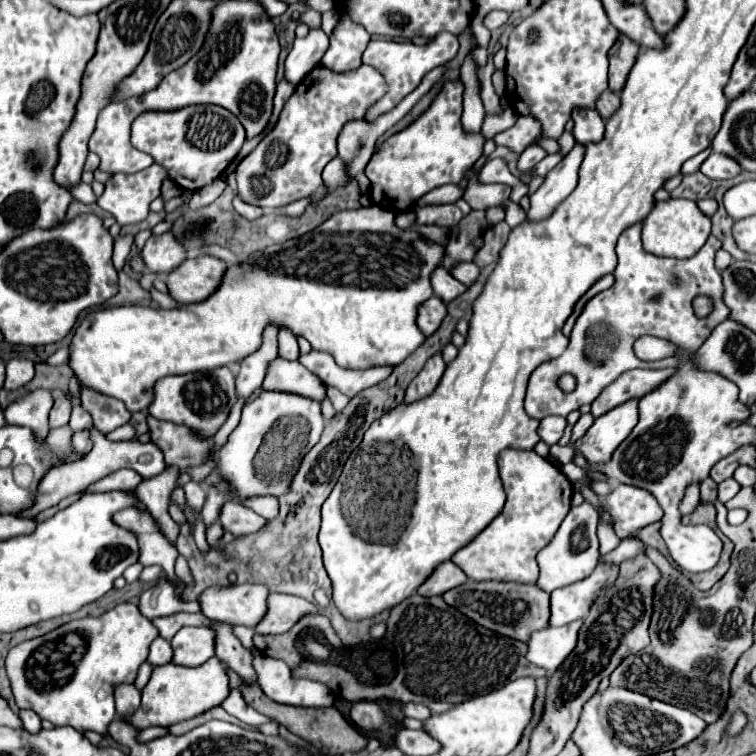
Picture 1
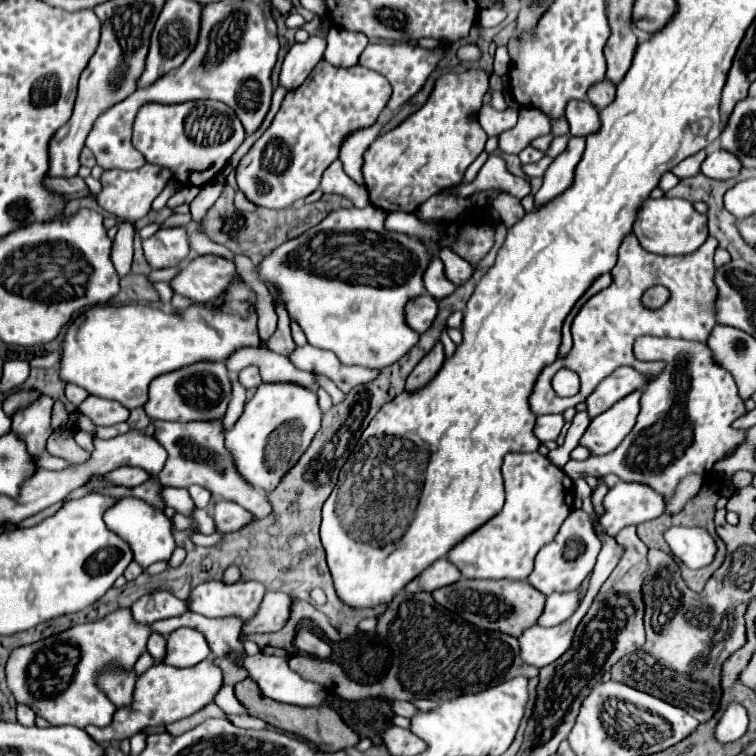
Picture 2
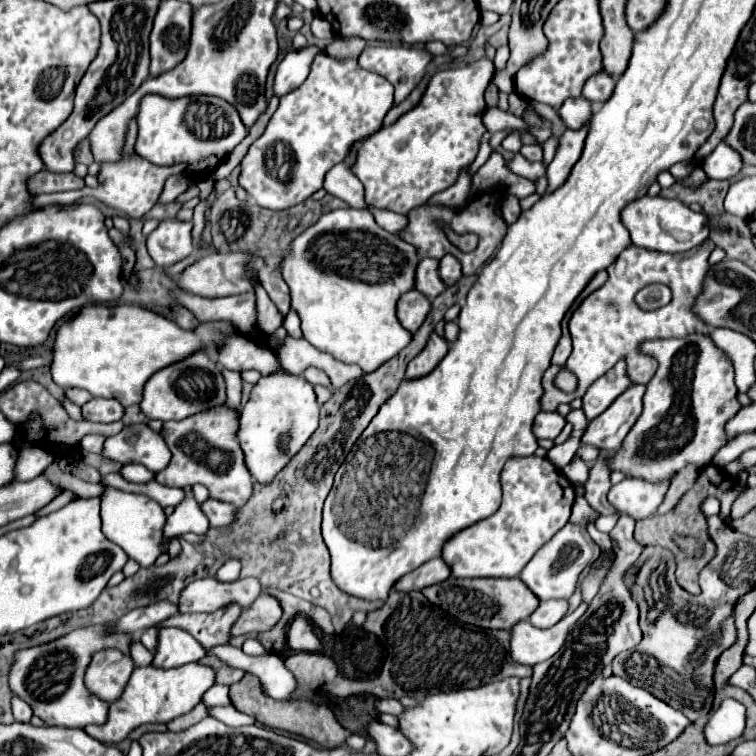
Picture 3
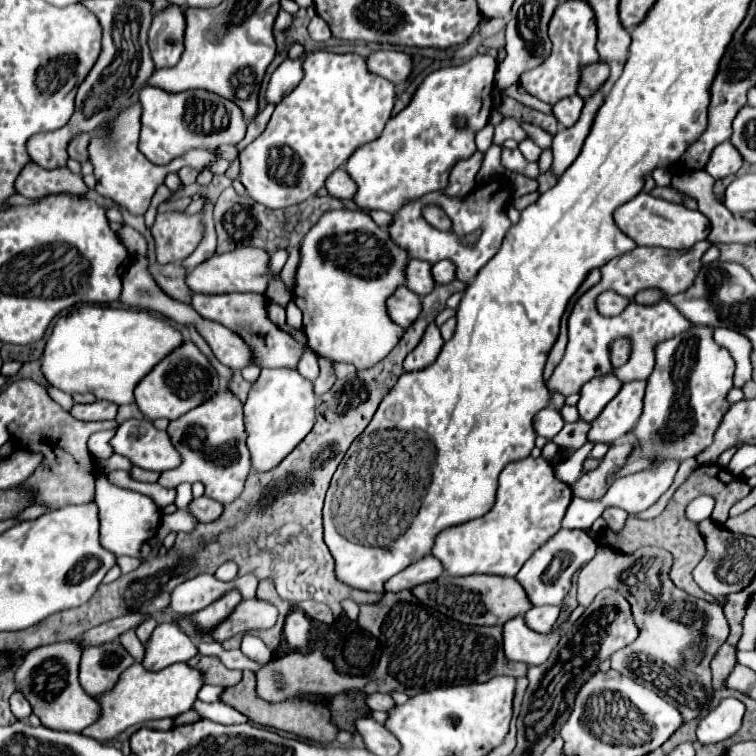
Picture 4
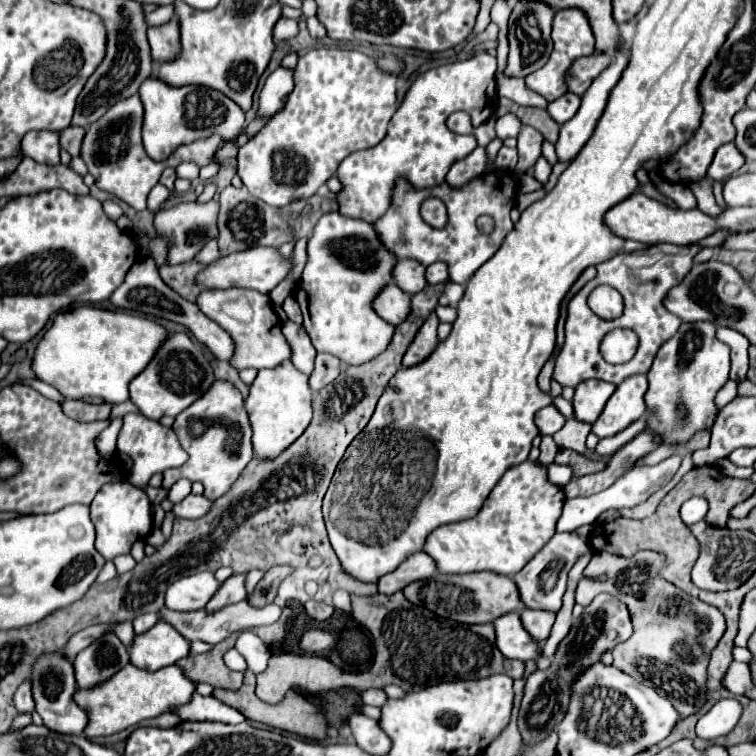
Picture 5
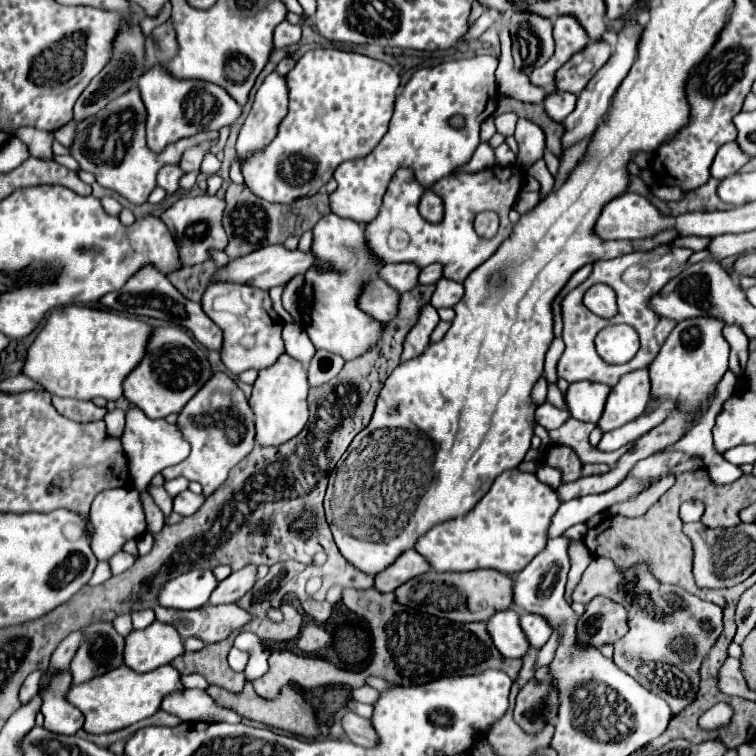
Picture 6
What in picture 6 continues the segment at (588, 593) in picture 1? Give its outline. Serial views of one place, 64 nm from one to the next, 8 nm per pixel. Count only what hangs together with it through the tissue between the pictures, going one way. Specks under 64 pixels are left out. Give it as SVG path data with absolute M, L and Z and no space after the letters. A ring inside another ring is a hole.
M524 612L520 616L520 626L530 642L532 648L540 648L546 644L546 640L550 638L552 634L552 626L544 620L544 616L536 616L536 614L530 614L530 612Z

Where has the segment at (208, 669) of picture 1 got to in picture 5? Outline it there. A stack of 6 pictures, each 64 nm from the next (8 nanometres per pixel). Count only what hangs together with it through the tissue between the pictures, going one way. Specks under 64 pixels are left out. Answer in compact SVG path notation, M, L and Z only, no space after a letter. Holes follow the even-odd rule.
M128 664L126 668L116 672L116 676L102 682L100 686L90 690L78 690L74 694L74 700L82 704L90 716L90 722L84 728L84 736L98 738L98 736L110 736L122 732L128 726L134 726L148 718L156 718L164 712L174 712L178 706L188 704L194 692L196 692L196 684L188 676L184 676L184 670L176 664L160 668L156 672L148 672L136 668L134 664Z

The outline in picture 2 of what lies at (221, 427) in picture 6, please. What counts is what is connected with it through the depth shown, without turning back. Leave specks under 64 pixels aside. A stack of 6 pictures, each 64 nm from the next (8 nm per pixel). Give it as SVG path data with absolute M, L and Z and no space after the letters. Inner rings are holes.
M154 420L154 438L164 446L168 452L168 460L158 474L160 482L166 486L178 486L178 488L188 488L192 484L204 486L206 490L212 492L212 496L232 500L240 504L242 508L250 510L254 516L264 518L268 512L272 512L272 504L268 504L268 498L262 490L248 486L238 472L234 470L230 454L224 450L224 430L220 422L162 422ZM184 432L184 436L182 436ZM184 442L184 444L182 444Z

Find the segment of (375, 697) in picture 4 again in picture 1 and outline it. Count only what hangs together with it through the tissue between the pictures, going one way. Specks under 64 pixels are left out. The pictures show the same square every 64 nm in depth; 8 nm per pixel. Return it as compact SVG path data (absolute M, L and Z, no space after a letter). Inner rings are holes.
M404 704L404 714L410 716L410 718L418 718L418 720L428 720L428 716L432 716L430 708L424 706L424 704Z

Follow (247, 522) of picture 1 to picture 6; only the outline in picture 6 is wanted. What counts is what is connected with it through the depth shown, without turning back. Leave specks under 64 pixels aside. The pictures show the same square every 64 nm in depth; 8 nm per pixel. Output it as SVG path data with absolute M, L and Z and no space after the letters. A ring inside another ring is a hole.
M190 490L182 492L180 496L174 498L174 512L182 514L182 516L192 516L196 510L200 510L200 504L204 504L204 496L192 494Z

